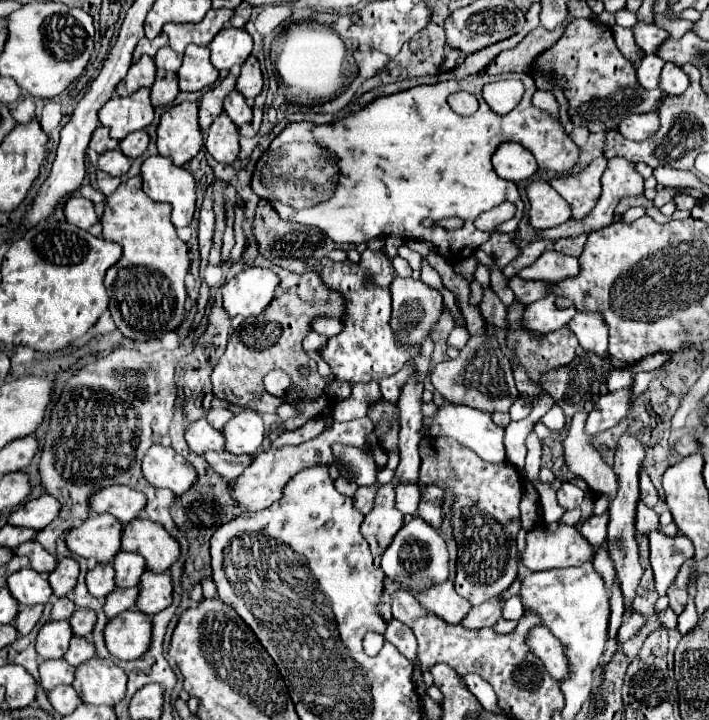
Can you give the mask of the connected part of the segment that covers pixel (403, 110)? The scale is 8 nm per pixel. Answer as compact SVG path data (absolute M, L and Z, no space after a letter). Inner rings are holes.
M475 73L461 81L417 85L389 97L379 97L365 109L331 125L291 123L273 139L269 147L271 153L287 149L291 143L319 145L319 149L327 149L337 157L335 165L339 165L339 177L335 193L331 193L327 201L303 205L303 209L299 209L299 205L287 205L287 201L275 201L275 209L283 219L317 227L337 243L359 245L375 237L393 235L429 241L441 257L453 263L469 257L491 237L491 233L473 227L473 219L479 213L489 211L503 201L511 201L516 206L515 217L505 225L499 225L499 233L515 233L517 223L524 215L525 205L517 186L501 179L491 165L491 157L501 143L511 141L523 145L535 155L539 167L547 171L565 173L577 165L579 147L557 117L531 105L535 91L537 87L531 75L507 73L491 77L487 73ZM501 79L519 79L525 85L521 103L507 115L497 115L481 95L485 83ZM457 91L467 91L477 97L479 109L473 115L461 117L449 107L447 97ZM425 217L435 221L459 217L463 219L463 227L445 229L435 225L427 229L419 223Z

